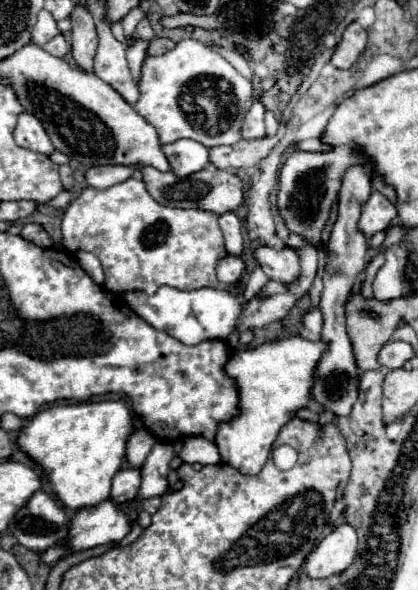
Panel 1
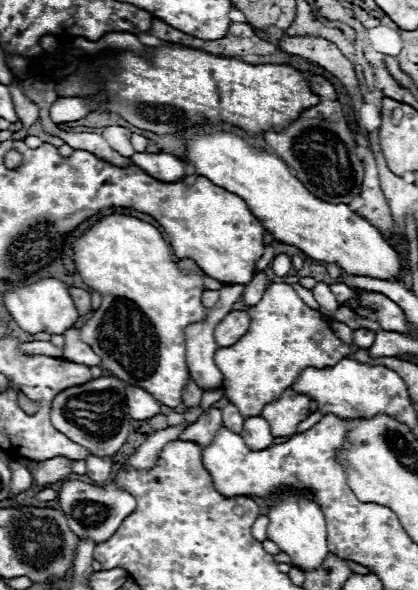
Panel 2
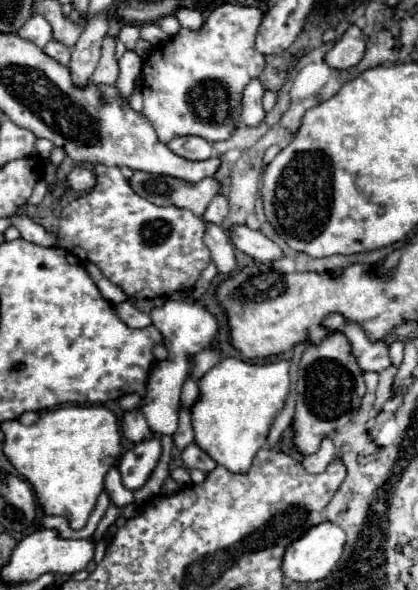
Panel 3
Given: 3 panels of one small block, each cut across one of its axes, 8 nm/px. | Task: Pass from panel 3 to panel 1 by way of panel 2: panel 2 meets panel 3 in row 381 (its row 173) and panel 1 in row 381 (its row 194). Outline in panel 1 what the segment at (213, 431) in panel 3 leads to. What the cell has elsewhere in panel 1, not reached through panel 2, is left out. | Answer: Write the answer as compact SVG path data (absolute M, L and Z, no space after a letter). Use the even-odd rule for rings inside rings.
M302 336L266 342L254 350L234 350L232 360L228 360L228 374L240 384L240 420L224 424L220 436L216 436L222 462L244 474L258 474L262 470L282 426L312 400L314 370L326 350L326 342L312 342Z

